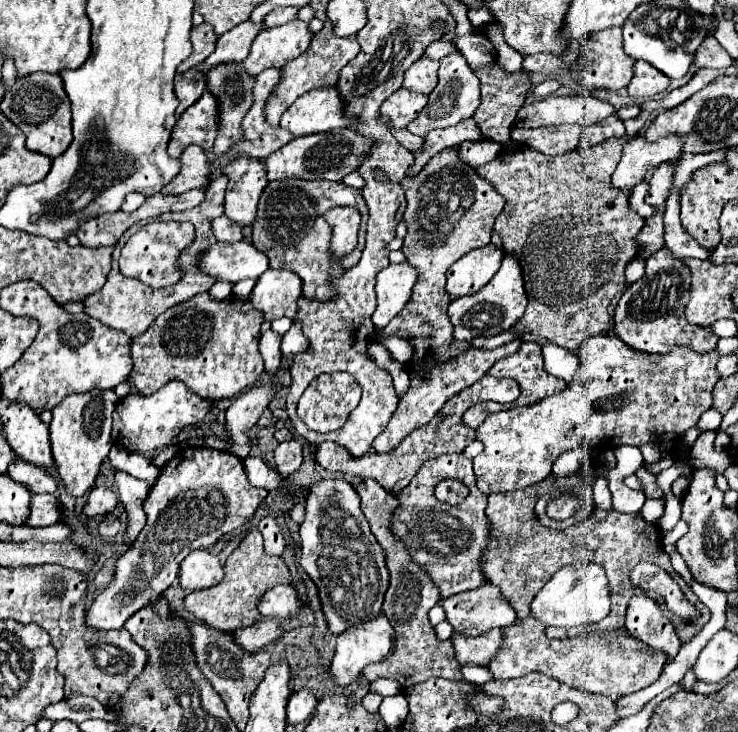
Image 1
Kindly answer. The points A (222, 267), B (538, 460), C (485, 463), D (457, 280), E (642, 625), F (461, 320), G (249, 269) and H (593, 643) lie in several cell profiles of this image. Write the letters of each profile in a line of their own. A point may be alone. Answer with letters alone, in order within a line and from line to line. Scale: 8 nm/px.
A G
B C
D
E
F
H

